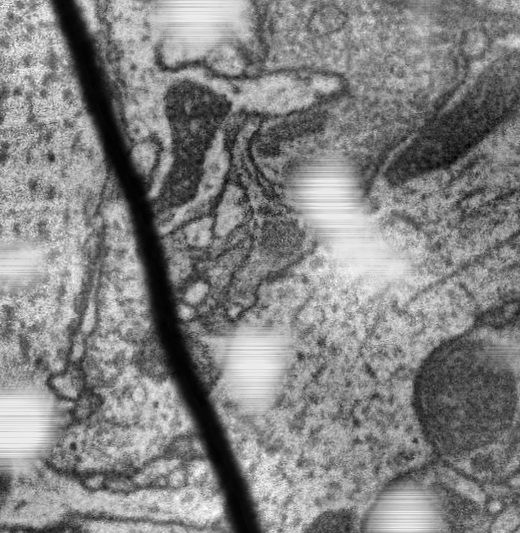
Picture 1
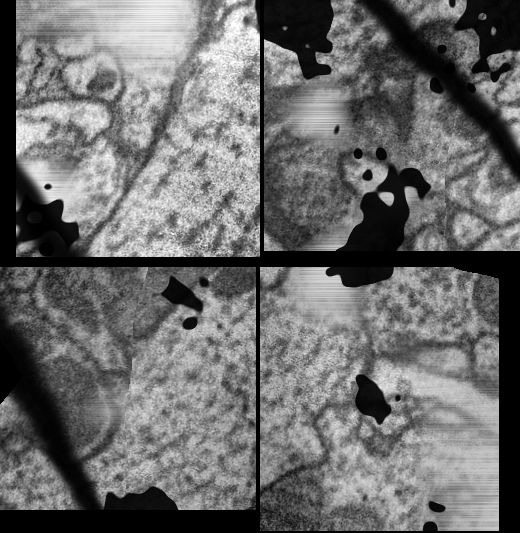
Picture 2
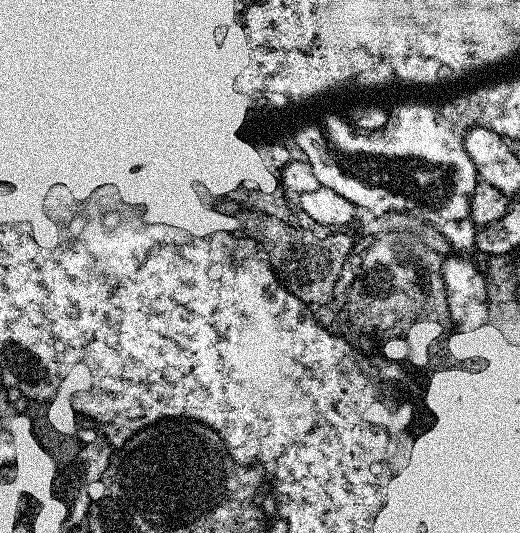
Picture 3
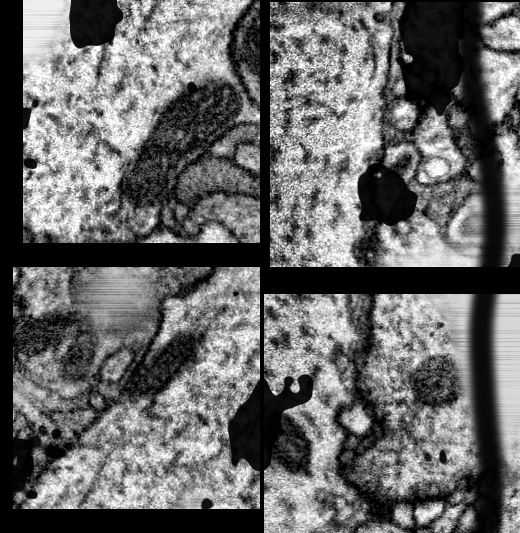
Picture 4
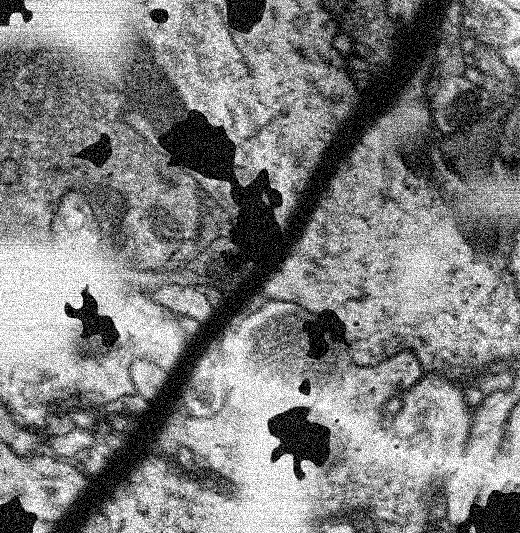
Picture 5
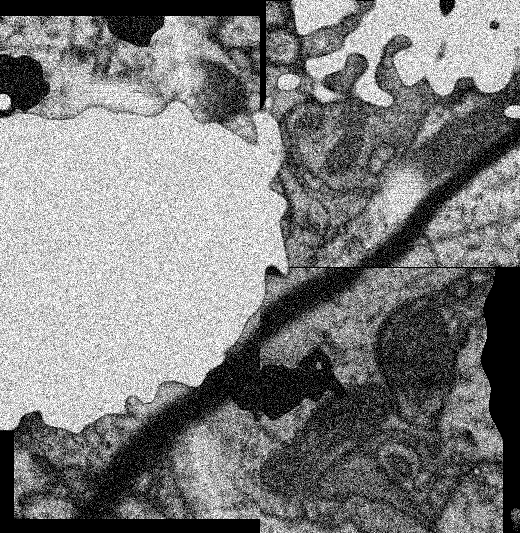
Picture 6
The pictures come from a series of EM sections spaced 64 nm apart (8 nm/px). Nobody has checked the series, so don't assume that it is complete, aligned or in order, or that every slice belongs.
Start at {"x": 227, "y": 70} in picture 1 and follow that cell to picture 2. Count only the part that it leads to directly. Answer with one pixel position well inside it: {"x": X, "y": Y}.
{"x": 465, "y": 228}

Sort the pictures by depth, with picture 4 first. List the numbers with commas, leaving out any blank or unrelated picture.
4, 6, 5, 1, 3, 2

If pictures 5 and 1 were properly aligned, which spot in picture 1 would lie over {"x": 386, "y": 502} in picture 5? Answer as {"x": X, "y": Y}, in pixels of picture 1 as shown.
{"x": 105, "y": 428}

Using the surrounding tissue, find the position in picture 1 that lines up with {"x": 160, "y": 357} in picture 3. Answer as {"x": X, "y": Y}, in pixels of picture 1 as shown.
{"x": 346, "y": 397}

